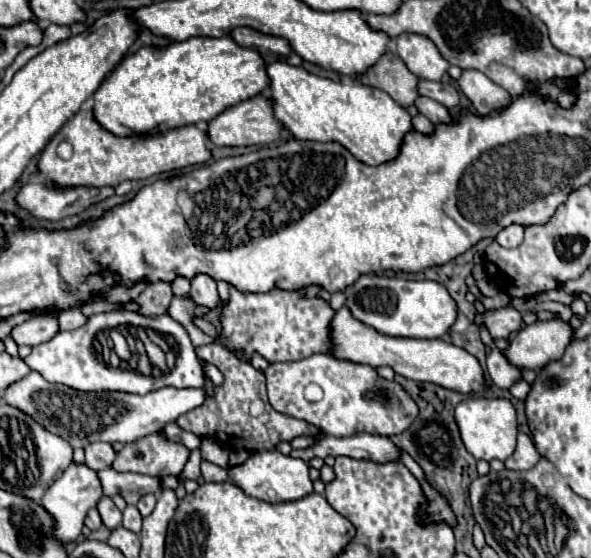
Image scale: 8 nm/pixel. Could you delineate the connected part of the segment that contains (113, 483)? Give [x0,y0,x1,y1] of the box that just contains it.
[98,468,160,504]

